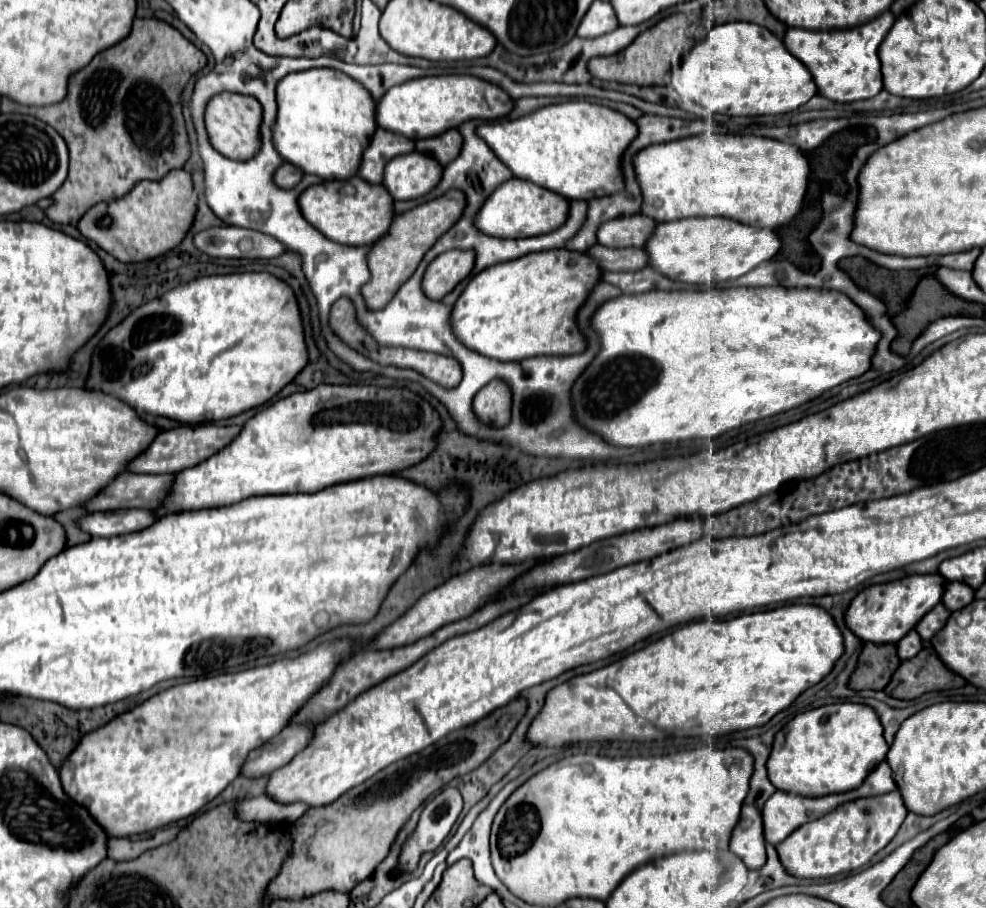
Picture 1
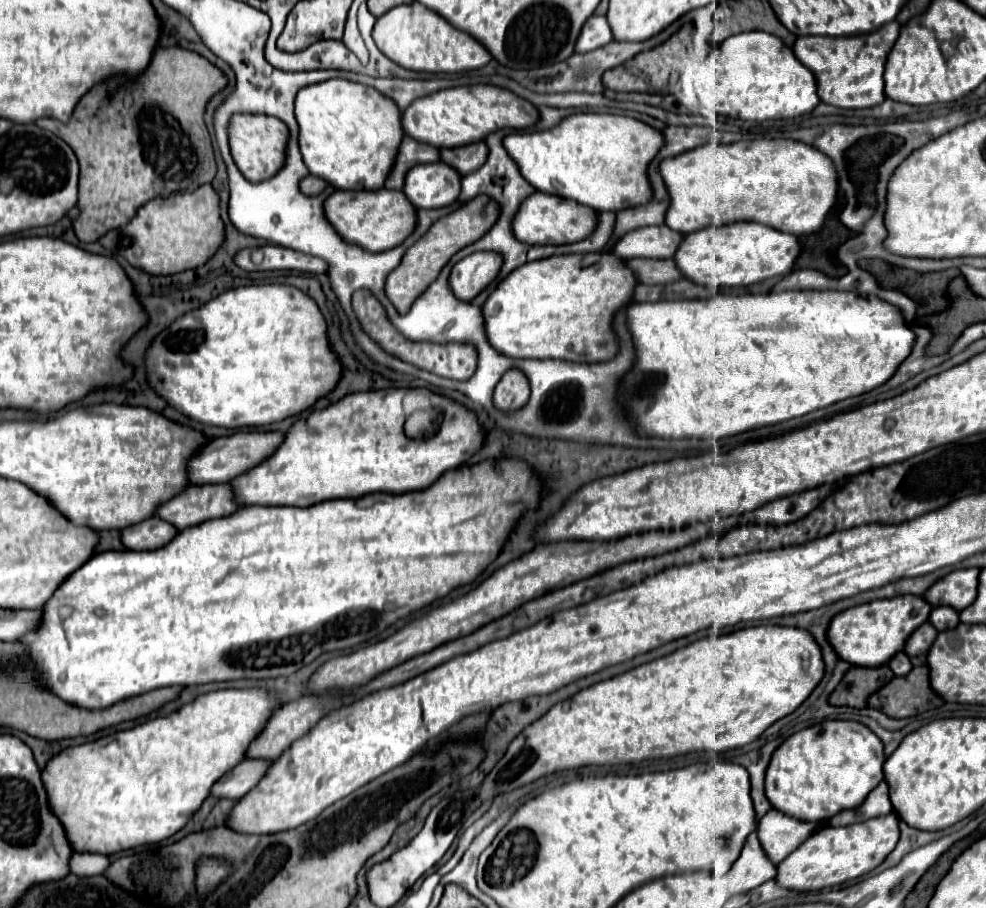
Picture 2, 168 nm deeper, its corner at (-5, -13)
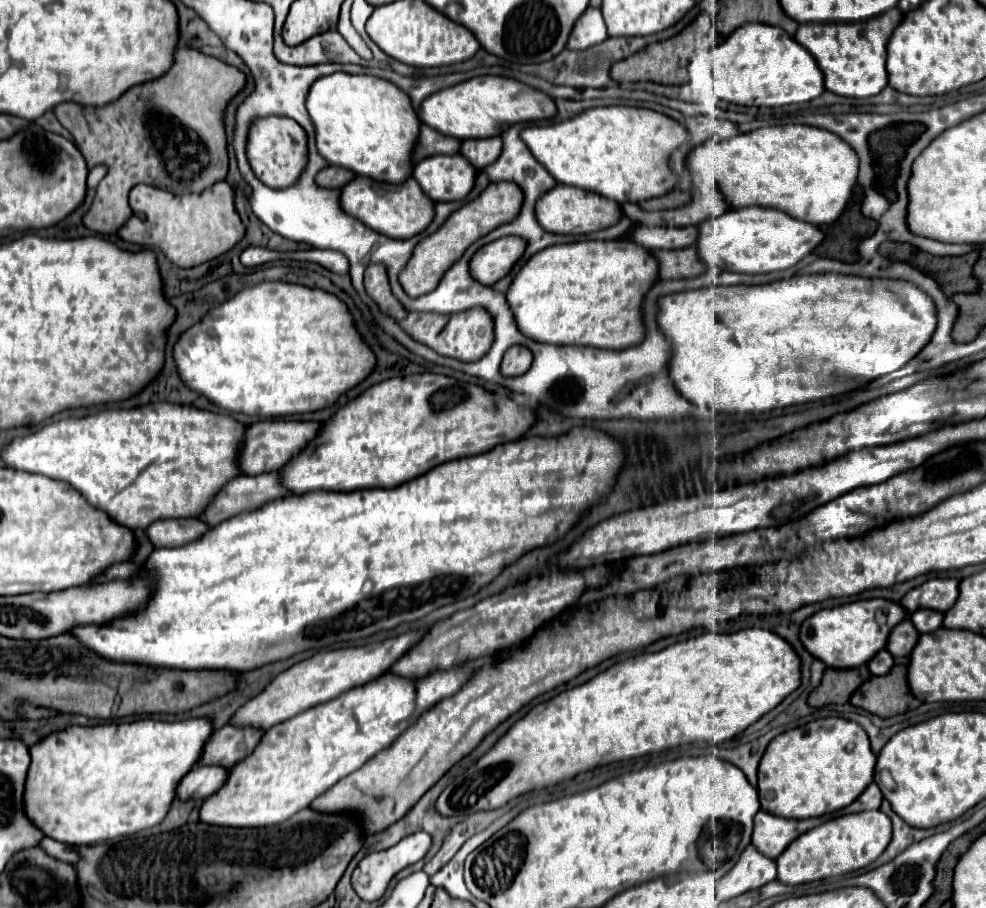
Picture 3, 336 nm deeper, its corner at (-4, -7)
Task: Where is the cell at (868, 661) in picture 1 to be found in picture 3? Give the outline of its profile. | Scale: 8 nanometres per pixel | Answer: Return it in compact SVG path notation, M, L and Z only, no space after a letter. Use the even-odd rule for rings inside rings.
M826 668L822 682L810 692L808 704L814 708L826 704L846 704L850 694L864 682L864 674L858 668L834 670Z

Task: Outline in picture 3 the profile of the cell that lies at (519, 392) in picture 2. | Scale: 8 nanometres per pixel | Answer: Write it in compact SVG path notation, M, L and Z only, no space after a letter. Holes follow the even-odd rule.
M510 346L502 360L502 374L504 376L520 376L532 364L532 352L526 346Z

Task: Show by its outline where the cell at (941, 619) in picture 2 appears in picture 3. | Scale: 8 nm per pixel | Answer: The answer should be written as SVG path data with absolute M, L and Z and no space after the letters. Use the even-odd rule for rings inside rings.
M918 610L910 616L910 622L914 622L914 628L918 628L920 634L928 634L942 626L942 614L934 610Z

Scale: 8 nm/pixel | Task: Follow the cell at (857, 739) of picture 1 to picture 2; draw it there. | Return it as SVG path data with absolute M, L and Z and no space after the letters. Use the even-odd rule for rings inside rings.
M825 720L817 726L805 728L793 736L789 736L775 752L767 768L765 778L765 794L773 808L791 814L793 818L807 822L821 822L833 818L843 810L857 808L863 798L883 780L883 742L873 734L865 724L851 720Z

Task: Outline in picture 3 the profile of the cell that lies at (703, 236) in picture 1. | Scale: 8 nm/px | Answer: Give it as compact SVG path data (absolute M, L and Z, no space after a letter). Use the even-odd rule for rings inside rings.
M746 206L726 212L726 216L710 218L700 224L698 254L708 268L724 268L726 272L764 274L786 270L808 256L824 240L824 232L808 222L796 220L782 210L764 206Z

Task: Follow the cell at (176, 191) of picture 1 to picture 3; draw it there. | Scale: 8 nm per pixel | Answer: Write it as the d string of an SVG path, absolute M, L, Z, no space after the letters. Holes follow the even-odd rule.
M216 182L202 194L188 194L180 198L156 186L136 184L130 190L128 204L132 208L132 216L118 230L118 236L140 246L160 248L166 258L180 268L200 266L218 258L232 250L246 234L246 226L234 206L234 190L228 182Z

